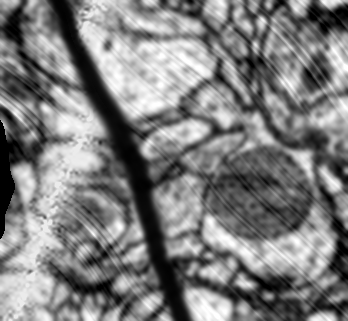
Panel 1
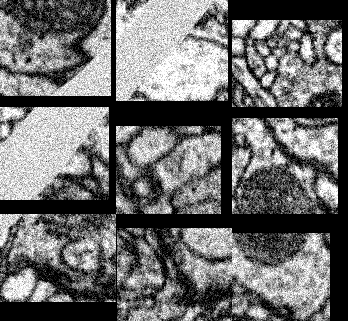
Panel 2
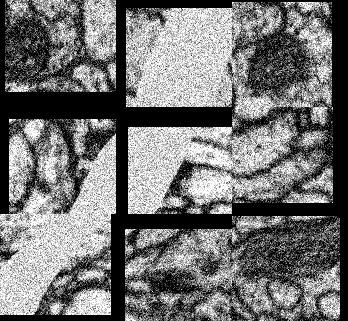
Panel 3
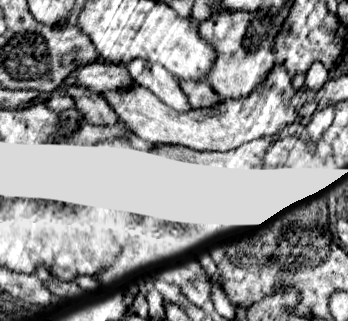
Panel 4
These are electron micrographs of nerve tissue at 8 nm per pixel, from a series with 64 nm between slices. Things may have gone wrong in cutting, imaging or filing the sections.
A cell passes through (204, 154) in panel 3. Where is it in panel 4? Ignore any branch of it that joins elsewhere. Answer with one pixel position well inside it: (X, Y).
(165, 87)

